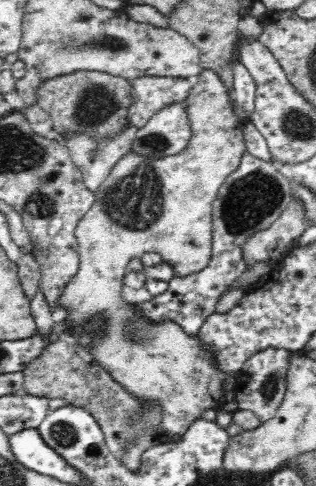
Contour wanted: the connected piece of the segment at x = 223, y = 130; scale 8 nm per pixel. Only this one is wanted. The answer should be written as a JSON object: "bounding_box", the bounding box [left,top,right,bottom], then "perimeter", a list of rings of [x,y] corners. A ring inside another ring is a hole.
{"bounding_box":[55,68,248,437],"perimeter":[[[203,68],[200,75],[193,80],[193,86],[190,88],[189,95],[185,100],[188,102],[188,116],[190,116],[190,122],[192,122],[192,137],[190,137],[188,146],[176,155],[162,157],[160,159],[147,158],[137,153],[136,150],[130,149],[130,151],[114,165],[114,168],[110,171],[110,175],[106,177],[103,185],[100,185],[98,192],[95,193],[95,202],[92,204],[92,208],[84,215],[84,218],[75,229],[79,249],[79,266],[74,277],[66,283],[64,289],[60,291],[60,294],[58,294],[55,299],[55,305],[57,305],[57,307],[63,307],[63,310],[66,311],[66,317],[64,317],[63,323],[65,323],[65,329],[67,329],[67,333],[70,333],[70,335],[74,336],[74,333],[82,331],[84,325],[88,325],[88,323],[92,323],[92,321],[97,321],[93,325],[93,330],[89,333],[93,338],[87,350],[94,356],[94,359],[100,367],[103,367],[109,374],[112,374],[114,380],[126,386],[130,392],[134,392],[134,394],[138,394],[138,396],[142,396],[142,398],[146,398],[146,400],[158,400],[158,402],[162,404],[162,408],[164,408],[163,429],[170,436],[176,437],[182,437],[184,433],[188,432],[188,429],[193,427],[194,423],[199,421],[198,419],[203,419],[202,415],[204,415],[204,411],[213,409],[219,414],[223,409],[226,393],[230,393],[230,391],[235,389],[235,385],[239,379],[239,372],[236,370],[222,370],[222,368],[218,368],[218,354],[216,354],[216,350],[212,350],[210,346],[206,346],[206,344],[202,342],[202,336],[200,336],[199,332],[188,334],[176,321],[162,320],[160,322],[154,322],[154,320],[146,318],[146,316],[138,310],[136,303],[130,303],[124,298],[124,294],[122,294],[126,287],[124,279],[126,267],[128,267],[130,260],[144,252],[159,253],[164,262],[168,262],[174,266],[174,276],[185,276],[189,273],[204,269],[204,266],[208,265],[208,262],[211,260],[213,252],[212,203],[220,187],[232,173],[236,172],[236,169],[240,168],[243,156],[248,152],[247,143],[246,140],[244,140],[245,135],[243,128],[246,121],[236,114],[233,85],[230,88],[222,82],[222,79],[220,79],[220,76],[218,76],[214,70]]]}

